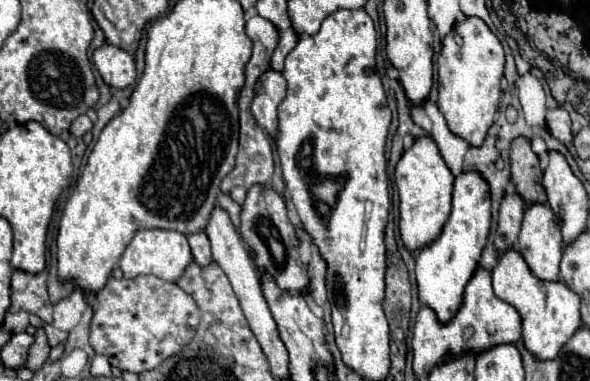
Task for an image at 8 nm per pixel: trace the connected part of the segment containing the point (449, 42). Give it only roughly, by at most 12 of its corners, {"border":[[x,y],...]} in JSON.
{"border":[[480,18],[444,38],[438,108],[480,146],[500,106],[504,50]]}

